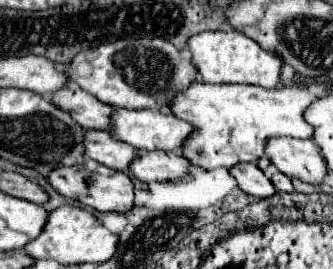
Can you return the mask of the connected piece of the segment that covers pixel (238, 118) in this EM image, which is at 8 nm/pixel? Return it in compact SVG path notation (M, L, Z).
M193 83L185 93L171 101L171 113L195 125L193 135L185 141L181 153L201 169L233 167L235 163L255 163L263 157L267 139L297 137L313 139L311 125L303 119L303 111L317 99L305 87L263 89L257 85L211 85Z

